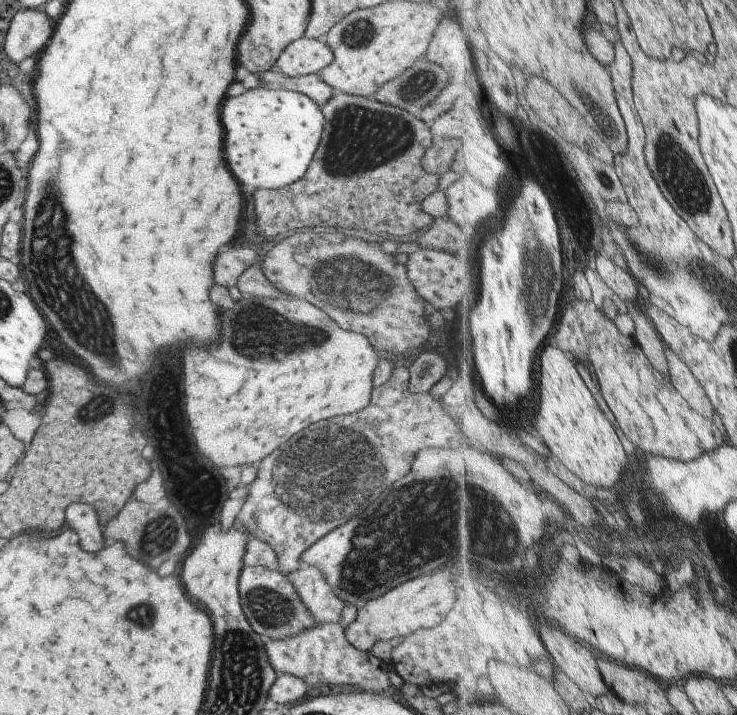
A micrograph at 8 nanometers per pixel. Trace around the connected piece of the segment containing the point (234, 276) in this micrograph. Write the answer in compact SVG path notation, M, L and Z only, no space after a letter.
M238 246L238 248L226 248L224 252L218 252L216 260L212 262L212 276L214 282L220 286L238 286L238 278L250 268L250 264L260 264L263 257L259 250Z

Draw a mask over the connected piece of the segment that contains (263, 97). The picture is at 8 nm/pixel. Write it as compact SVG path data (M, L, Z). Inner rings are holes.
M256 87L236 96L226 98L222 104L222 124L226 130L224 152L226 162L238 184L252 188L278 188L288 187L296 180L300 180L308 170L308 165L320 144L324 130L324 112L322 107L310 100L302 92L287 89L270 89Z

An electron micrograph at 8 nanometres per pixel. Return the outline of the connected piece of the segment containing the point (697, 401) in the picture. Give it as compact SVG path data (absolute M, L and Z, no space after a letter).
M666 348L666 356L670 364L672 384L688 399L696 411L710 419L714 418L714 411L717 411L702 381L672 348Z

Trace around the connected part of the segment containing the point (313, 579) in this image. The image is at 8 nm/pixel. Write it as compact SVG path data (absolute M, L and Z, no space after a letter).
M300 568L288 577L304 608L308 608L318 625L340 623L346 604L336 596L335 588L328 584L320 570Z

